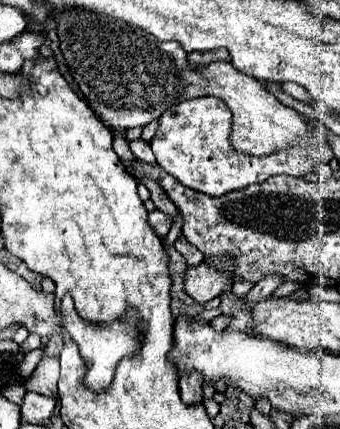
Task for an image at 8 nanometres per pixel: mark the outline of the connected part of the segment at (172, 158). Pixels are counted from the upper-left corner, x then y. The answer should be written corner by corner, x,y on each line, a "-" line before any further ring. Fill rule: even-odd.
195,98
171,106
159,118
159,128
151,140
157,164
183,186
209,194
223,196
231,190
241,190
251,184
265,182
275,174
305,176
313,170
311,156
297,148
279,150
269,156
251,156
235,150
229,142
231,134
231,110
219,98

